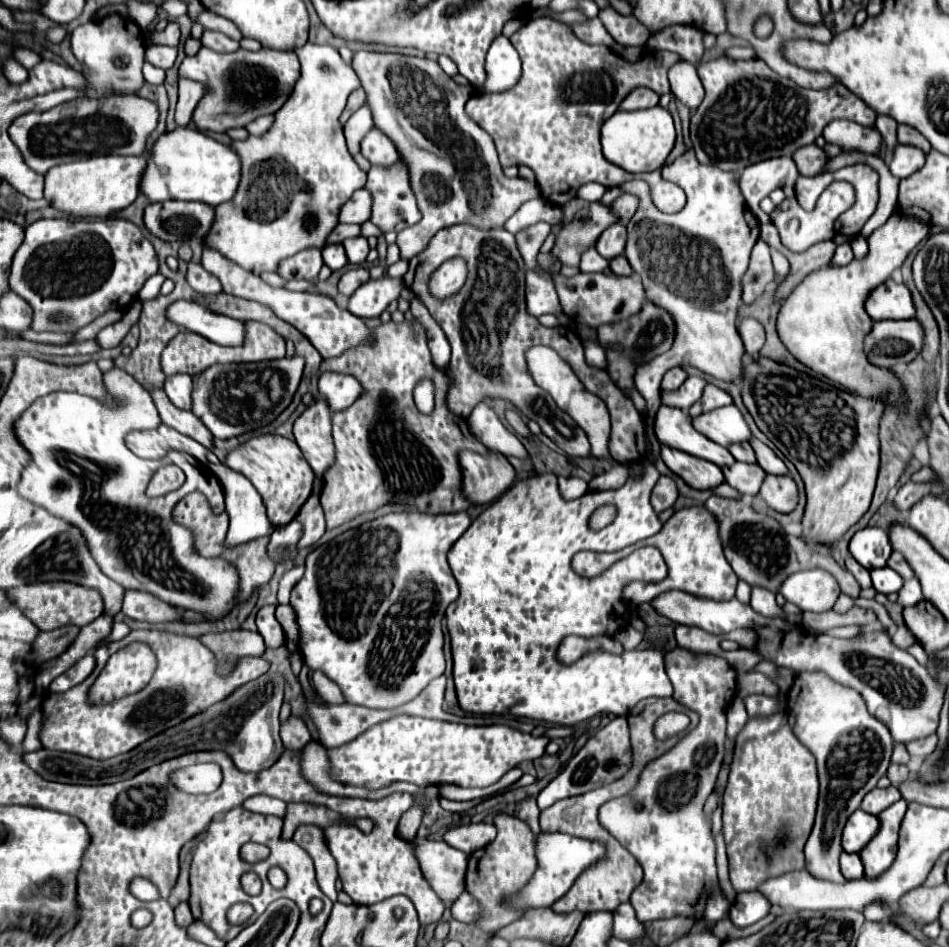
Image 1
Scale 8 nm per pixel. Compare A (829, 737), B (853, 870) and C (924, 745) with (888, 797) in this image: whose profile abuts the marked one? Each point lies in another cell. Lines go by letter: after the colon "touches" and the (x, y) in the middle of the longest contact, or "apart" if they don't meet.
A: touches (865, 795)
B: apart
C: apart

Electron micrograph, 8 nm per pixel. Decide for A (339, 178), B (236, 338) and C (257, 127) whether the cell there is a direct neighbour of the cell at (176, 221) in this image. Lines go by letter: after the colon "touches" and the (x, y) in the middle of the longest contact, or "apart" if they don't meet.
A: touches (213, 221)
B: apart
C: apart

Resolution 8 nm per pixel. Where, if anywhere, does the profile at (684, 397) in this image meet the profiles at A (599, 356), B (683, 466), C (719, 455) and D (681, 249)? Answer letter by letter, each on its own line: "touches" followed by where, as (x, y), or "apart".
A: apart
B: apart
C: touches (675, 407)
D: touches (660, 398)

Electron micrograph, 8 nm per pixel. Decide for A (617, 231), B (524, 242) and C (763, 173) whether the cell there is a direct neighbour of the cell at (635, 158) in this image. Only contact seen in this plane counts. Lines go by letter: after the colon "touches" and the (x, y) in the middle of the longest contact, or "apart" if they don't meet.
A: apart
B: apart
C: apart

